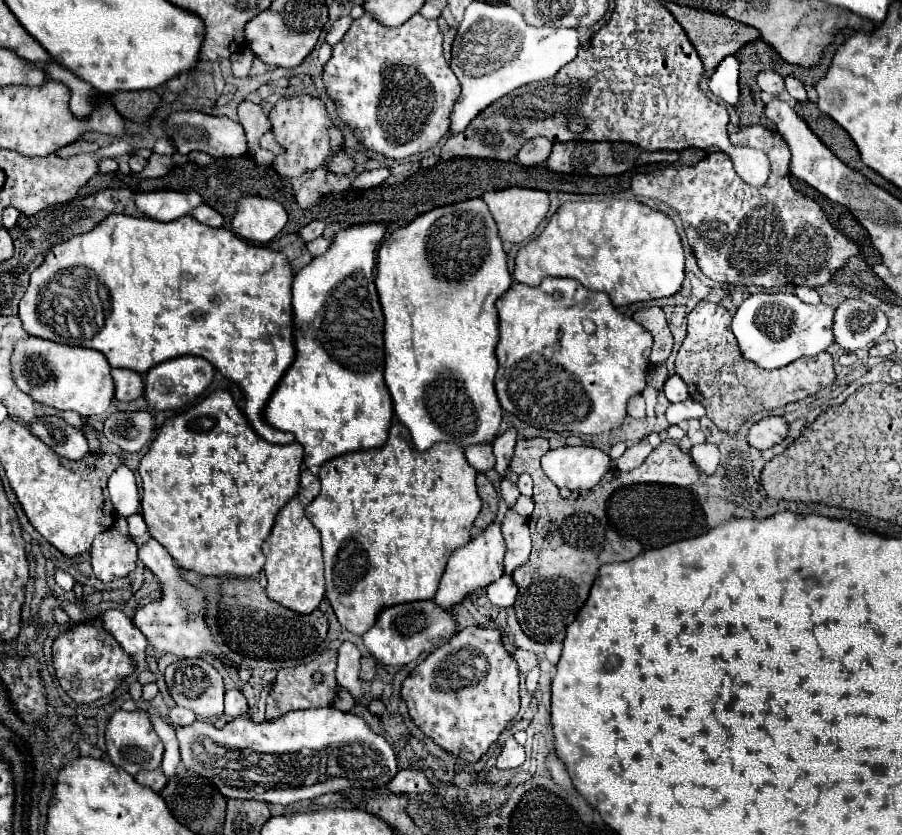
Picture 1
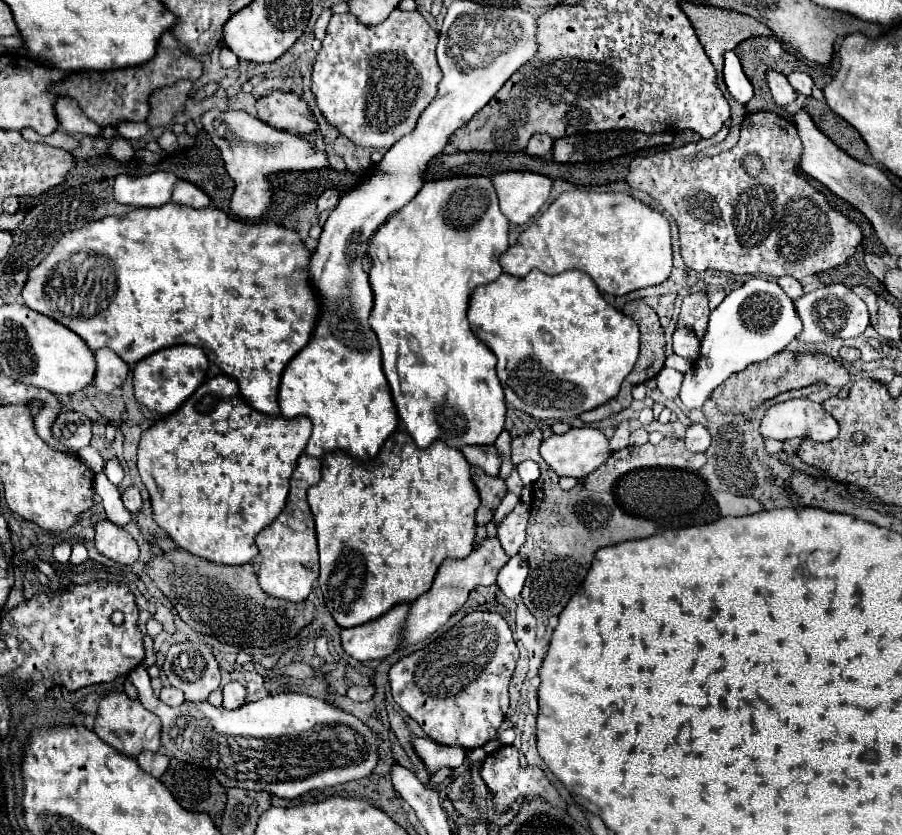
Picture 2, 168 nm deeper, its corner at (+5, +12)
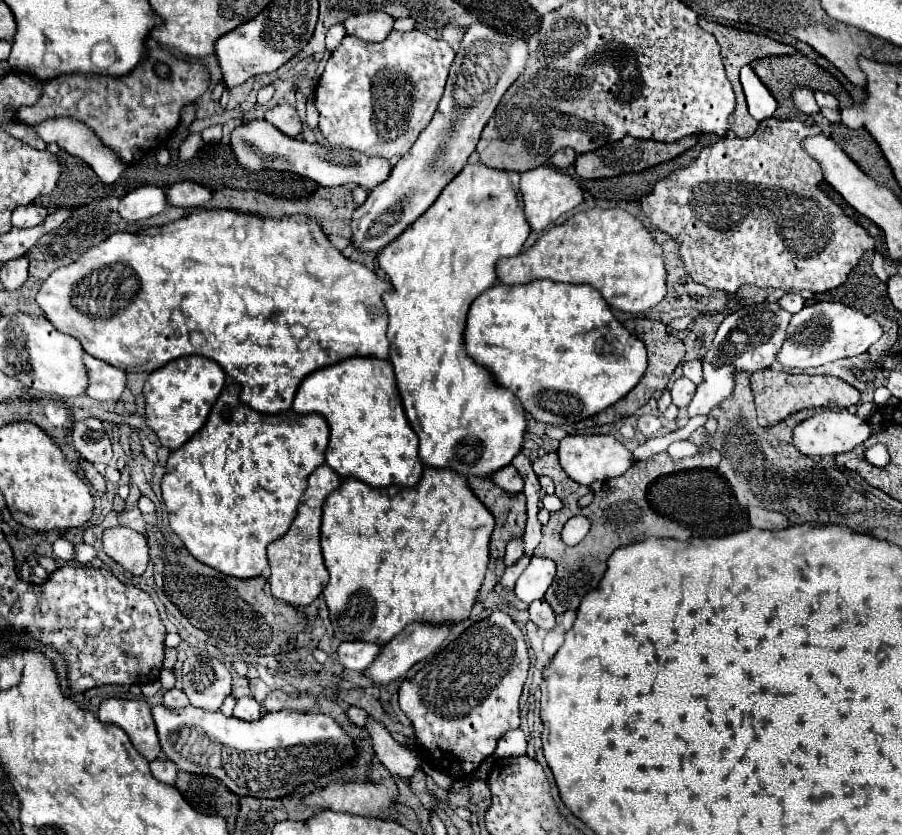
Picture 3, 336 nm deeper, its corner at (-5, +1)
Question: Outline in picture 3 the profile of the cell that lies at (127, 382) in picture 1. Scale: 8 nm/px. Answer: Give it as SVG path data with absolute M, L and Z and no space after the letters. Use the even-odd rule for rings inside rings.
M83 353L83 365L89 375L87 395L99 401L117 401L125 389L125 373L117 367L111 367L109 363L103 363L97 357L91 357L89 353Z

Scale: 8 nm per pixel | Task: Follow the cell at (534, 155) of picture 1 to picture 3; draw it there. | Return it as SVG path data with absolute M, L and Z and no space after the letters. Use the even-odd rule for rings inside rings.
M559 149L553 157L551 157L551 165L557 169L567 169L569 165L573 165L577 159L577 153L573 149Z

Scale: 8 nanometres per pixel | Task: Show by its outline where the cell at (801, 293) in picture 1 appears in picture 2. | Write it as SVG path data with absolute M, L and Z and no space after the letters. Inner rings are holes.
M781 276L779 280L777 280L777 284L789 294L789 298L801 298L805 292L803 292L803 286L801 286L801 282L799 280L795 280L795 278L789 278L789 276Z

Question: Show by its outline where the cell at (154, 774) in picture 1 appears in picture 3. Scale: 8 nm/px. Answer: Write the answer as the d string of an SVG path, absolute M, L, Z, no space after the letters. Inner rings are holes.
M155 759L155 761L151 761L151 773L155 779L173 785L175 777L177 777L177 767L169 759Z

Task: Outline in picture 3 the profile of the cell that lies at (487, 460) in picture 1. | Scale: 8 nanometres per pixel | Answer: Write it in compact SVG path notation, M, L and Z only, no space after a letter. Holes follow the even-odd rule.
M507 465L507 469L501 469L499 473L495 473L495 477L491 477L501 489L505 489L507 493L519 493L523 491L523 477L517 473L517 469L513 465Z

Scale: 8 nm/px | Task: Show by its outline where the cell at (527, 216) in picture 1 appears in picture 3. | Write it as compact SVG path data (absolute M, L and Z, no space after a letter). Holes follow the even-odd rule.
M543 165L543 167L521 173L521 193L525 201L525 215L533 231L547 229L563 213L569 213L571 209L575 209L585 201L581 185L573 177L569 177L567 173L561 173L551 165Z

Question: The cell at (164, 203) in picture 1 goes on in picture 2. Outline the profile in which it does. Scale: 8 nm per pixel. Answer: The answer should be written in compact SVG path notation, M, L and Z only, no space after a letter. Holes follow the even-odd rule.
M153 172L139 178L121 174L115 178L113 196L117 198L117 202L129 206L163 206L171 202L171 194L177 180L179 178L171 172Z

